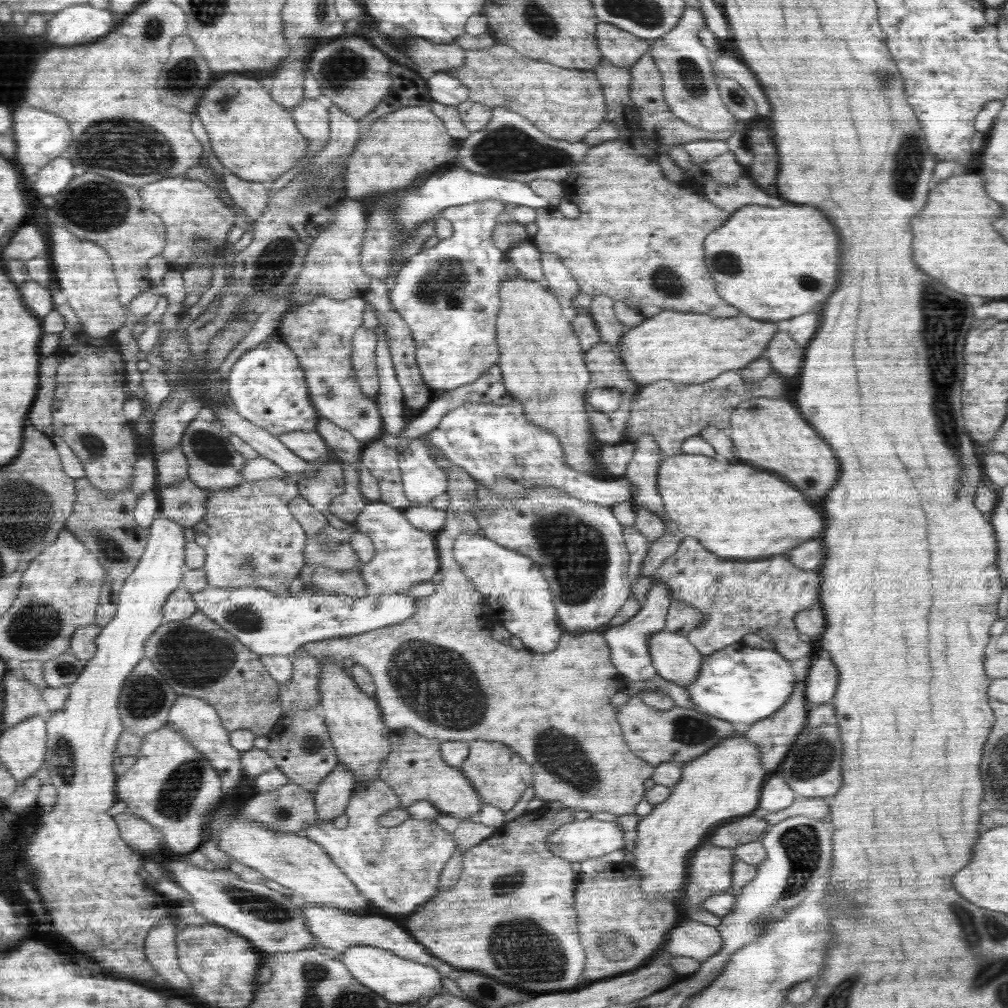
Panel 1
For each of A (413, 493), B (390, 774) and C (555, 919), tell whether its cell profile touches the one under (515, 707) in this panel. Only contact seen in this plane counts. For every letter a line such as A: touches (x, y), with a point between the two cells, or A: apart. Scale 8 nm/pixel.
A: touches (436, 462)
B: touches (418, 733)
C: touches (561, 803)

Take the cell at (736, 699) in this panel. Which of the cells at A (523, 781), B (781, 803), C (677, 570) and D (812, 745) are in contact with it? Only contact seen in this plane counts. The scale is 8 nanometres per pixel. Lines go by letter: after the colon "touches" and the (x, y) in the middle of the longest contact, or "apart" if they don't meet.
A: apart
B: apart
C: touches (723, 647)
D: apart

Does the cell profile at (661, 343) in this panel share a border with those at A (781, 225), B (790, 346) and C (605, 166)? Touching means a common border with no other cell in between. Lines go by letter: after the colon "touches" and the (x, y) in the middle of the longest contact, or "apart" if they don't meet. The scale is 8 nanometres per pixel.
A: touches (757, 319)
B: touches (768, 342)
C: touches (693, 312)

